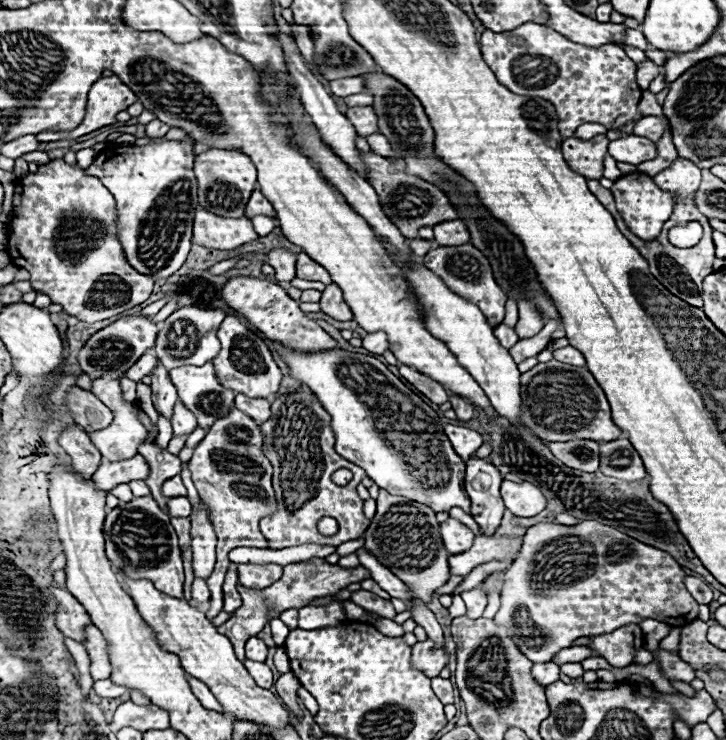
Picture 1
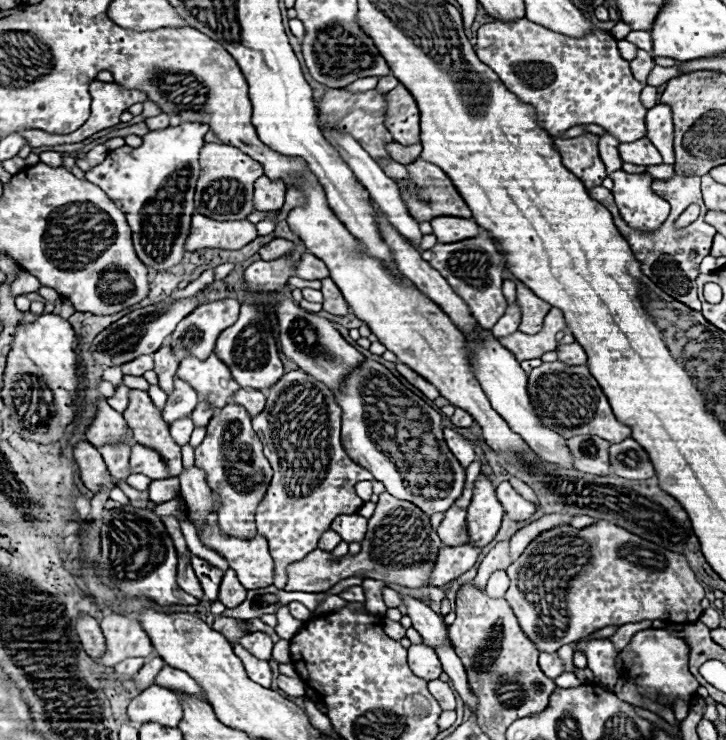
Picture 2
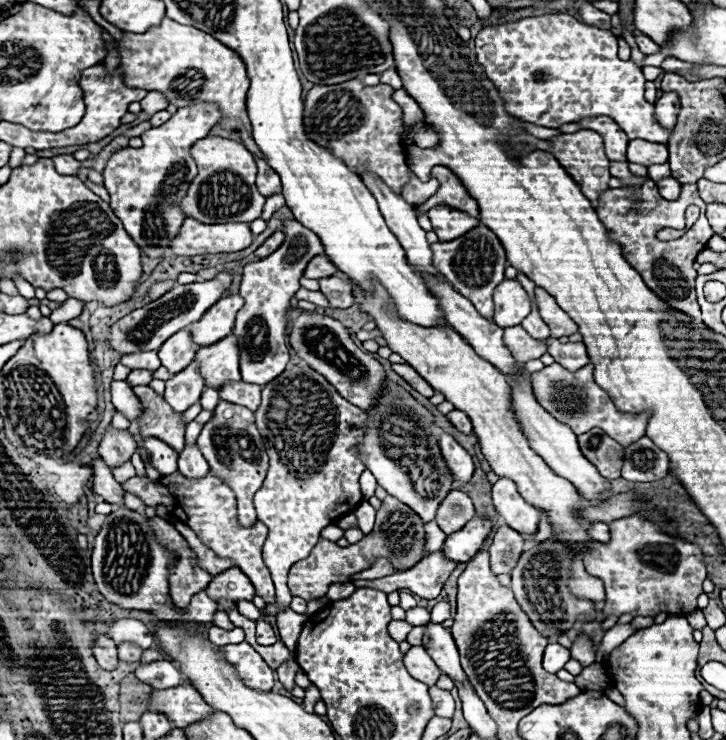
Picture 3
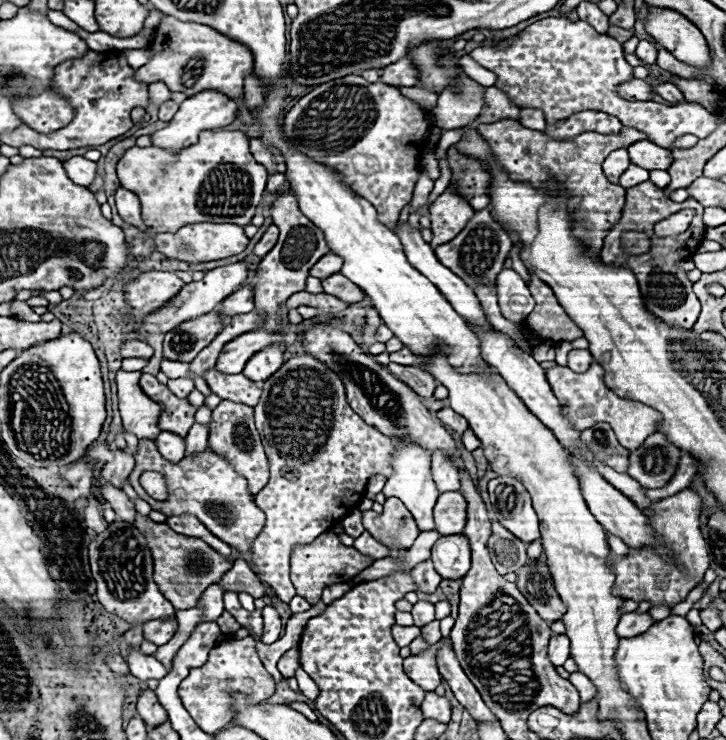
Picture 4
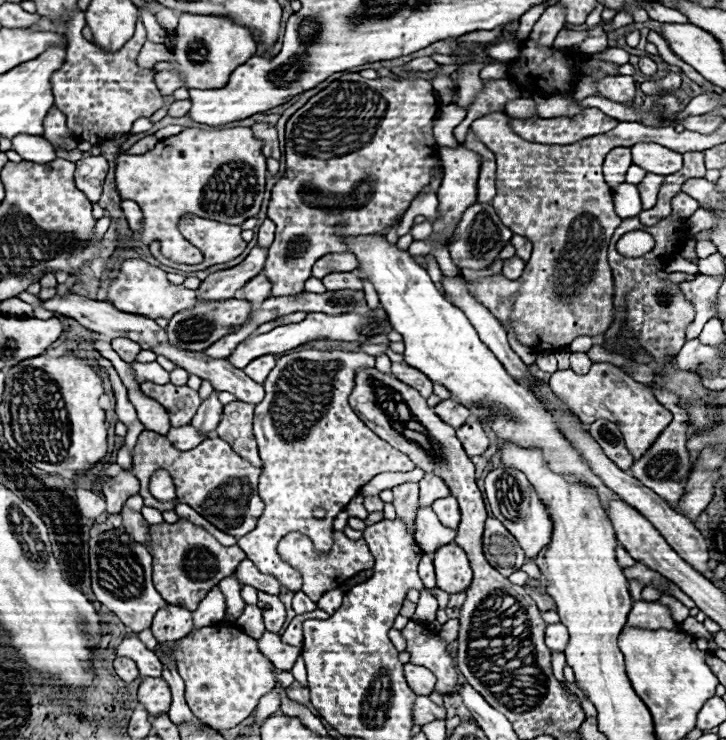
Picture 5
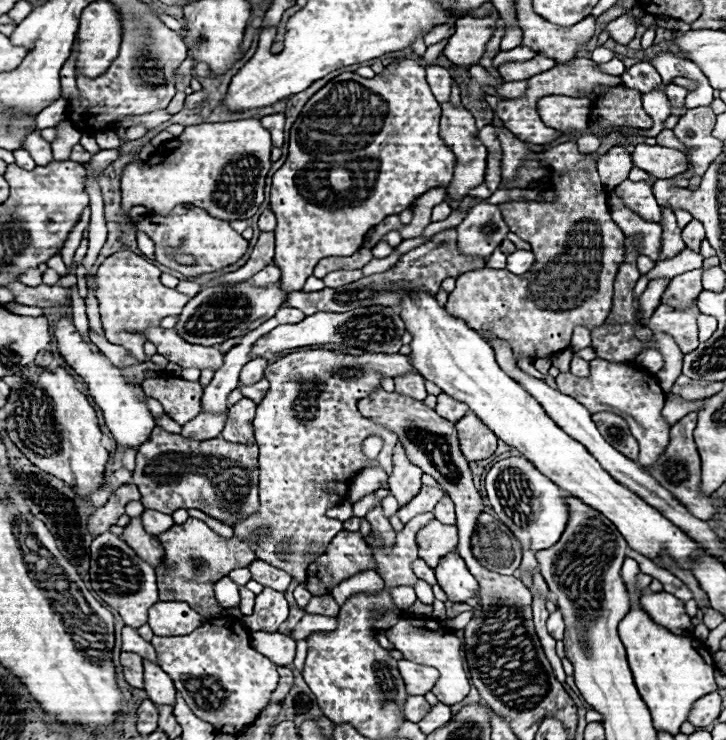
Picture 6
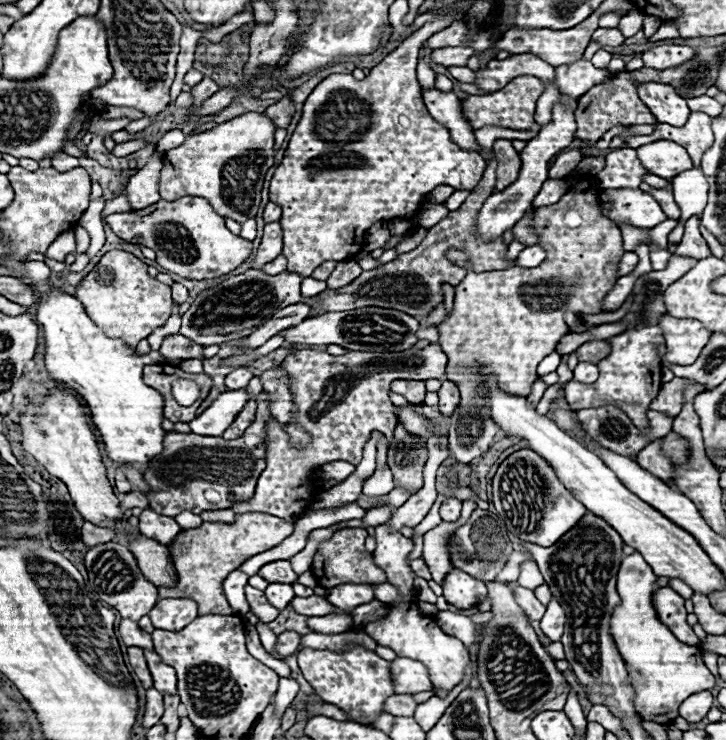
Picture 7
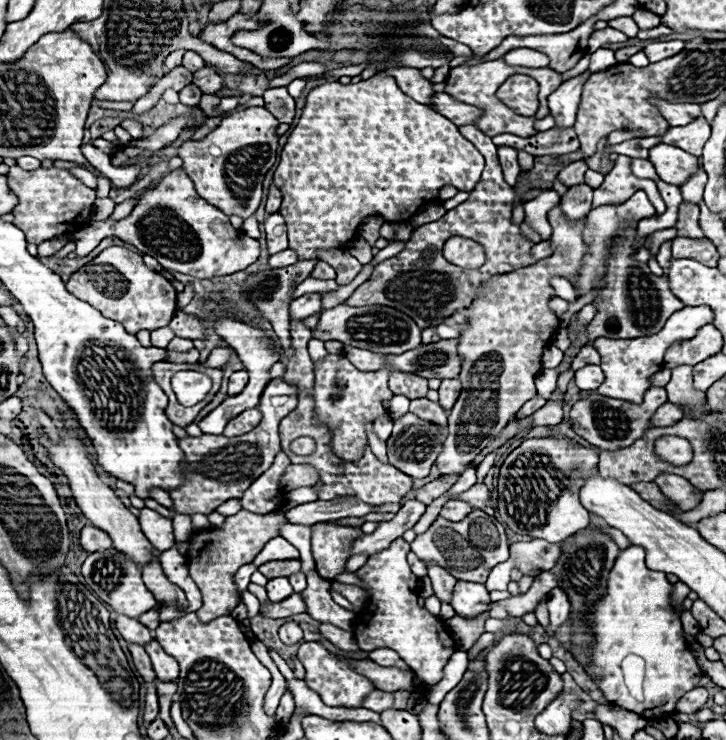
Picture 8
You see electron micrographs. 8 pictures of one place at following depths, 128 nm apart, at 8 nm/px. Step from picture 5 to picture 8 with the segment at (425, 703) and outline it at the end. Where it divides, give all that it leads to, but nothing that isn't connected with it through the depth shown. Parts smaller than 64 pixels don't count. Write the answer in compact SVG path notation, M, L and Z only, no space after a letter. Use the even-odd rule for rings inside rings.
M372 690L370 694L366 694L362 706L368 708L368 710L374 710L374 712L380 712L380 710L386 710L386 708L394 708L392 706L392 696L388 692L382 692L382 690Z

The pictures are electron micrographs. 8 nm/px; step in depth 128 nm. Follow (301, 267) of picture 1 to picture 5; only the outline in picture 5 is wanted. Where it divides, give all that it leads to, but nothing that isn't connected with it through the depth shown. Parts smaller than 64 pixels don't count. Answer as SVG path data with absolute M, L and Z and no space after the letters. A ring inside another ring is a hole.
M328 254L320 258L320 262L316 262L316 266L312 268L312 276L324 278L332 272L352 272L356 270L356 266L358 266L358 260L354 254Z

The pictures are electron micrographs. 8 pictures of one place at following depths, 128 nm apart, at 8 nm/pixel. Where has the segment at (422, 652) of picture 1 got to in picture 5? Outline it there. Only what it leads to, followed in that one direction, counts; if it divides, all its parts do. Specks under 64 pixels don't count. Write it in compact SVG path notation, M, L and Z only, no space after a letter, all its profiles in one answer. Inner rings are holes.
M449 619L442 625L441 631L439 632L440 638L449 644L457 638L459 629L459 619ZM404 664L404 676L408 680L408 686L412 690L416 690L416 694L430 694L434 690L436 676L434 676L434 672L430 672L424 666Z

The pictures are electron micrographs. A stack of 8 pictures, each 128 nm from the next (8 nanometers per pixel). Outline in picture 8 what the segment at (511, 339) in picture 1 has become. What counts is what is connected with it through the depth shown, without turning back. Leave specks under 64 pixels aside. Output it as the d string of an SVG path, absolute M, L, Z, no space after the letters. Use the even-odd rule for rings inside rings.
M542 240L540 244L536 244L536 246L534 246L532 256L534 256L536 260L542 260L542 258L550 258L550 256L552 256L552 252L554 252L554 248L552 248L550 240Z

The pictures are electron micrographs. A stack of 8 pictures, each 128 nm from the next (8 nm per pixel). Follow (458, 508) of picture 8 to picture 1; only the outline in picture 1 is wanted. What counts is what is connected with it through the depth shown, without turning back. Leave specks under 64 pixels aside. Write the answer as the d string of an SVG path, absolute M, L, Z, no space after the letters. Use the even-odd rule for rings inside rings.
M448 518L446 522L440 524L440 536L450 554L460 554L468 550L468 546L472 546L472 540L476 538L468 526L454 518Z

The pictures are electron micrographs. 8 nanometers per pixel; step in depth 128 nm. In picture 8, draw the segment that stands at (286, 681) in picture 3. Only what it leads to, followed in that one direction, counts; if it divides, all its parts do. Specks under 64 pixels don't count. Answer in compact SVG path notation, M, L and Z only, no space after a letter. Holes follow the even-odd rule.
M286 622L280 628L280 640L284 644L296 644L296 642L300 642L302 640L302 628L296 622Z

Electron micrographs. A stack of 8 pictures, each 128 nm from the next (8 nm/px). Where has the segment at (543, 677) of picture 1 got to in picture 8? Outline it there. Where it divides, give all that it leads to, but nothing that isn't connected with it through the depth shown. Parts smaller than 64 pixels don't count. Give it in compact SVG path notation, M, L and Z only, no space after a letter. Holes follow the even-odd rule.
M554 588L546 596L546 604L548 604L548 612L550 612L548 636L554 636L556 626L560 626L560 622L564 622L568 618L568 614L570 614L570 602L568 602L568 596L564 594L564 590Z

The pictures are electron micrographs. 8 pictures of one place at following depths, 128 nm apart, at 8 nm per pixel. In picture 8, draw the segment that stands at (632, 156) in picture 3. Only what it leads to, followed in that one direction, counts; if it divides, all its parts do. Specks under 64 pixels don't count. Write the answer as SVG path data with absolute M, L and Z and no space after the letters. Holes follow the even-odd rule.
M658 144L650 148L648 160L654 164L658 176L664 182L676 186L684 184L692 174L698 172L698 158L670 144Z

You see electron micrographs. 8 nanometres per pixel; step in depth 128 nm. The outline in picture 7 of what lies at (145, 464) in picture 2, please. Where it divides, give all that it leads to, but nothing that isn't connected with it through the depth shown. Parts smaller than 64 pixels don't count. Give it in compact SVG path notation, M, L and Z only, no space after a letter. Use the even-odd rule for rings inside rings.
M246 388L222 392L208 410L204 410L198 418L190 422L192 432L220 436L236 420L236 414L240 414L248 400L252 400L252 396Z

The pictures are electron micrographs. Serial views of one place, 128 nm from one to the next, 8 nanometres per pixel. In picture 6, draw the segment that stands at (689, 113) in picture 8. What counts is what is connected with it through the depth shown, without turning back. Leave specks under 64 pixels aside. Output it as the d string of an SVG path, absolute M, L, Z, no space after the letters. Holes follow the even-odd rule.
M640 62L632 68L628 68L620 78L622 78L624 86L628 86L632 90L638 90L642 94L648 94L648 92L664 86L662 78L656 74L656 70L648 62ZM673 85L673 86L664 86L664 92L666 92L666 98L668 98L668 102L672 104L672 114L674 116L682 116L684 114L684 98L686 98L686 90L681 86Z

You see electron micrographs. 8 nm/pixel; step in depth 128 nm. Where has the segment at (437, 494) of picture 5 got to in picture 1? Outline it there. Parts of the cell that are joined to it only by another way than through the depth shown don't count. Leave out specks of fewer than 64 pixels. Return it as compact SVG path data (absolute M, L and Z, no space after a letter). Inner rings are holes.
M446 424L444 432L450 438L456 454L460 454L462 460L470 460L474 456L474 452L482 446L482 436L478 432L474 432L474 430L464 428L464 426Z

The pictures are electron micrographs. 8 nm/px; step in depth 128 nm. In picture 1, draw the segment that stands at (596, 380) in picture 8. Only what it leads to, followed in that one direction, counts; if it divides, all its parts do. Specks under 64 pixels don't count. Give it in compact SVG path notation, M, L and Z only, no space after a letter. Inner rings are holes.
M566 346L566 348L560 348L554 352L554 358L564 362L564 364L572 364L572 366L586 366L586 360L584 360L584 354L574 348L574 346Z

